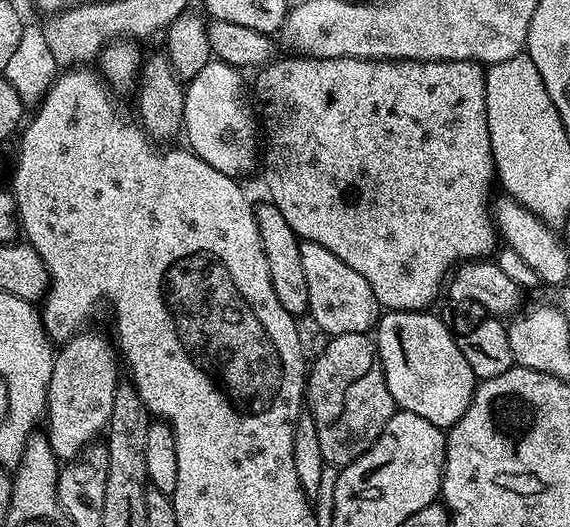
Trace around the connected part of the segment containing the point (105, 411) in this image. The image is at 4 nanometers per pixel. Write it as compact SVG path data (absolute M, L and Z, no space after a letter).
M89 332L76 333L71 340L64 342L56 350L51 367L51 383L49 384L49 400L47 402L47 425L49 421L47 436L51 443L51 449L55 451L57 460L61 463L72 461L106 432L111 415L111 403L115 403L115 391L119 384L119 378L117 378L118 350L110 338L108 341L101 333Z

